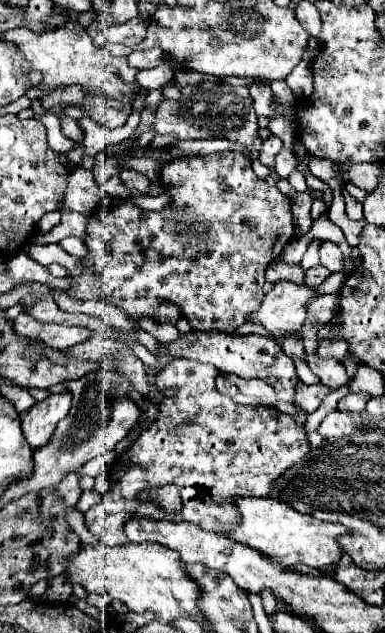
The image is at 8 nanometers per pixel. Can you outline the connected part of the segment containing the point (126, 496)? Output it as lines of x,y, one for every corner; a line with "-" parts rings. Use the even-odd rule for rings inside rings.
173,360
165,366
163,372
157,374
155,386
159,390
175,388
173,396
163,396
159,402
161,416
139,434
139,438
115,460
109,468
111,478
111,492
101,498
87,514
85,524
87,528
101,538
107,546
121,546
129,540
125,538
125,524
133,516
149,516
155,520
187,520
201,526
207,532
225,534
225,528
233,528
237,524
237,508
229,504
233,496
273,496
277,480
295,464
301,462
309,452
309,442
305,430
295,420
287,418
285,414
277,414
269,408
259,410
257,406
237,404
231,398
217,392
215,384
203,378
203,364
193,360
-
159,484
177,484
183,500
183,510
177,514
155,512
153,504
139,504
135,500
137,492
145,488
153,488

